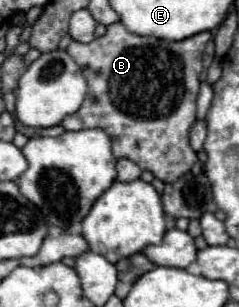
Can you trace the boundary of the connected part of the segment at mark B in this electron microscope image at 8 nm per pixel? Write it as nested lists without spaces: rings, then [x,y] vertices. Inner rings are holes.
[[[115,22],[107,28],[105,36],[95,38],[89,44],[71,42],[67,52],[71,58],[81,66],[83,76],[87,78],[87,98],[81,108],[67,116],[61,126],[65,130],[83,130],[83,128],[99,128],[109,134],[113,144],[115,158],[133,160],[141,170],[149,170],[155,178],[163,180],[165,184],[175,182],[183,174],[191,172],[193,164],[197,162],[197,152],[189,144],[189,132],[195,124],[195,100],[199,94],[199,74],[203,70],[203,50],[205,44],[211,40],[209,32],[195,34],[181,42],[167,42],[147,36],[137,36],[125,30],[121,22]]]

